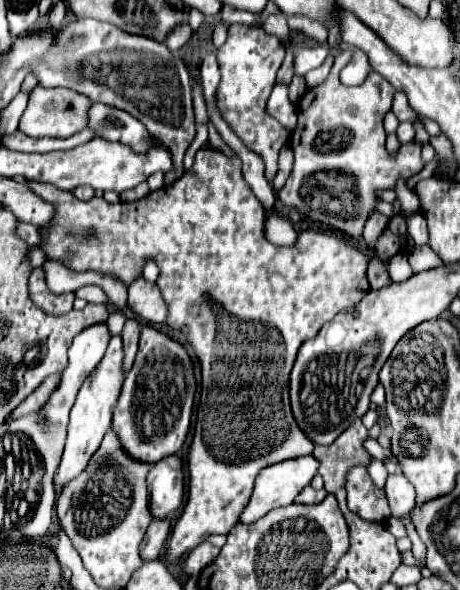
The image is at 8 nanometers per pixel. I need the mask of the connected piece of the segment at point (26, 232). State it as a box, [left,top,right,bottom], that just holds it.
[18,222,44,248]

